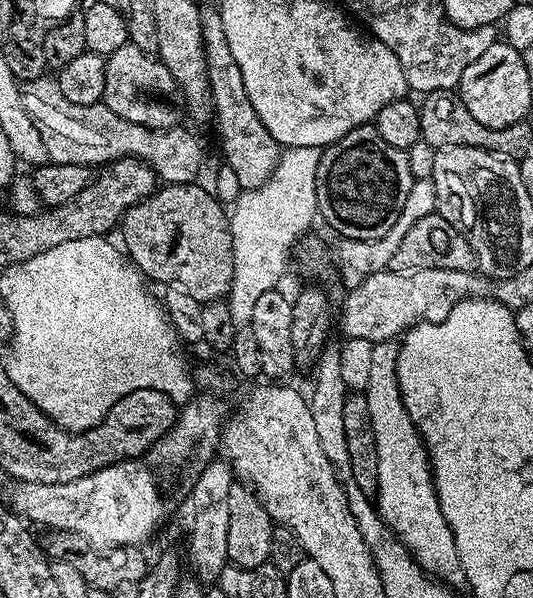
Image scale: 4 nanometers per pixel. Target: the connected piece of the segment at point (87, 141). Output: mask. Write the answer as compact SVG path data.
M53 75L24 82L21 98L23 107L27 107L36 125L50 138L58 137L69 144L65 149L66 155L69 156L66 158L76 158L81 163L108 163L118 161L121 157L137 157L146 165L150 165L166 185L188 185L200 178L197 176L201 173L205 153L201 150L196 135L188 133L185 127L146 131L143 127L127 123L127 119L119 119L119 115L115 115L115 111L111 111L111 107L104 103L79 107L63 96L63 91L59 91L57 78Z

